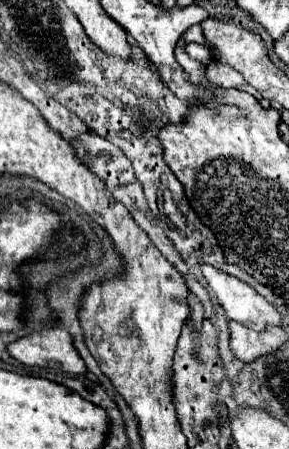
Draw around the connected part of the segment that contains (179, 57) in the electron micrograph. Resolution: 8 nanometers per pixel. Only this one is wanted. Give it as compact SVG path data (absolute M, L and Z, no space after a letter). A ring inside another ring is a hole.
M178 41L178 47L176 47L176 61L182 65L182 69L188 73L188 77L194 85L200 85L204 81L204 67L198 65L196 61L192 61L190 57L186 57L182 41Z

